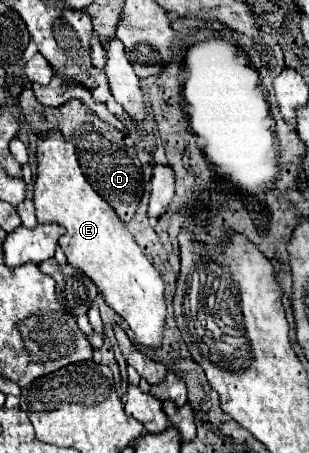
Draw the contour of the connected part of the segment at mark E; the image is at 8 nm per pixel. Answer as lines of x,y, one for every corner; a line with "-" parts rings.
47,132
45,138
37,140
33,204
37,222
55,222
65,228
59,246
63,248
67,262
83,270
97,284
105,302
129,324
141,346
159,348
165,328
163,280
135,244
115,210
85,180
73,144
67,142
61,132

